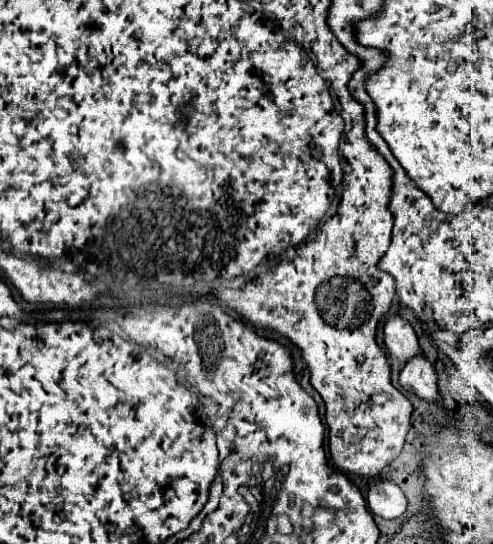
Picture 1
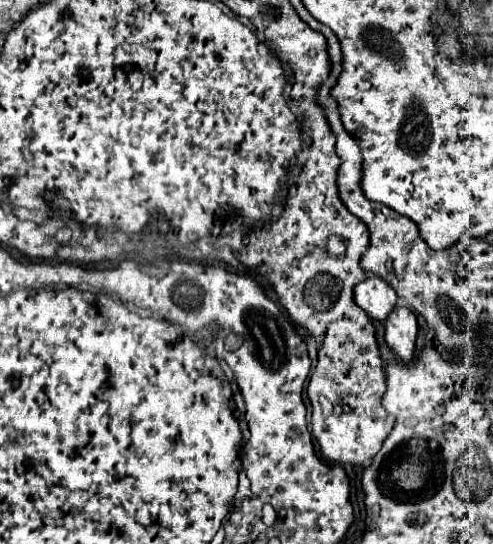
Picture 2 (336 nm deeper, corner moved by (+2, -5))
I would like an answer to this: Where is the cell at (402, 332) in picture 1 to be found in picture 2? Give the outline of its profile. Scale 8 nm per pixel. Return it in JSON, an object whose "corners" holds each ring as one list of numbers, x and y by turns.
{"corners":[[371,273,365,281,355,285,353,299,371,319,377,321,385,321,397,305,397,293,393,291,393,287]]}

